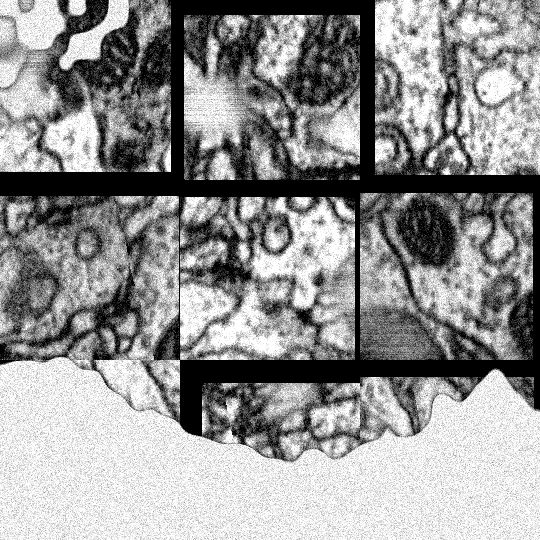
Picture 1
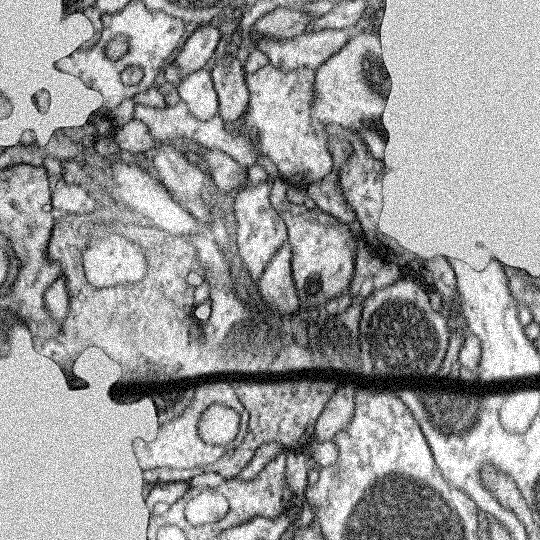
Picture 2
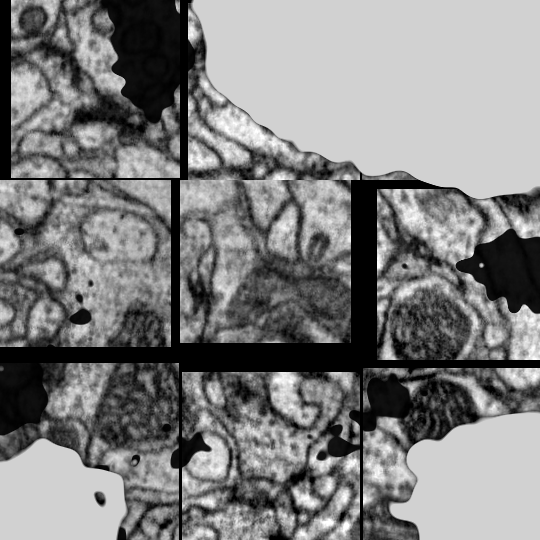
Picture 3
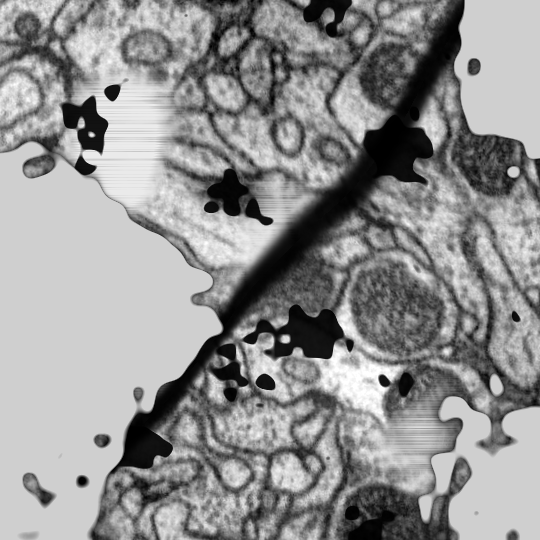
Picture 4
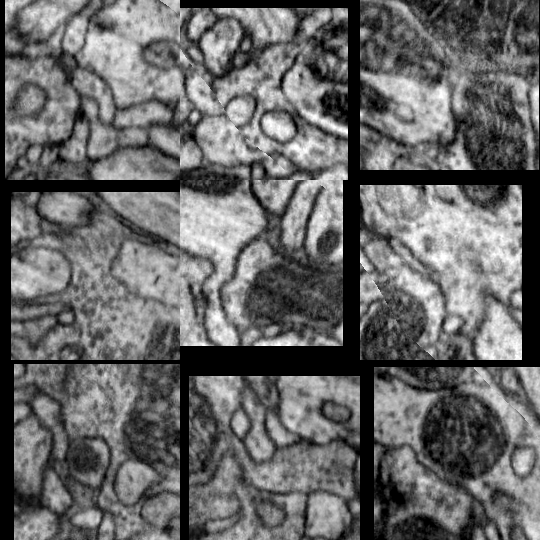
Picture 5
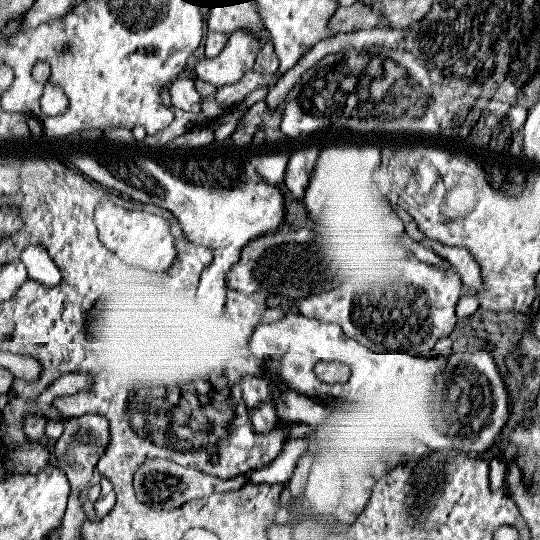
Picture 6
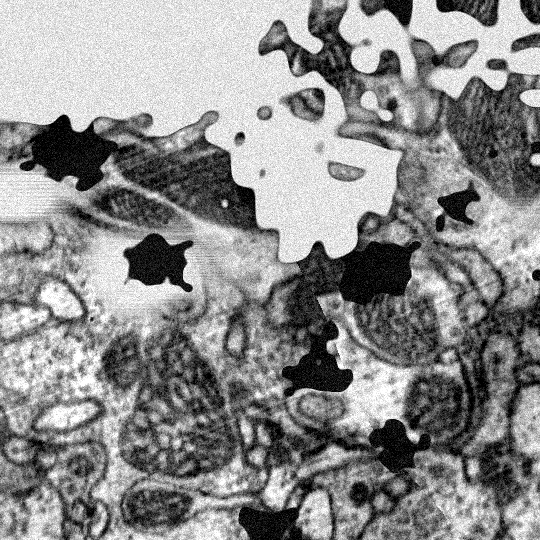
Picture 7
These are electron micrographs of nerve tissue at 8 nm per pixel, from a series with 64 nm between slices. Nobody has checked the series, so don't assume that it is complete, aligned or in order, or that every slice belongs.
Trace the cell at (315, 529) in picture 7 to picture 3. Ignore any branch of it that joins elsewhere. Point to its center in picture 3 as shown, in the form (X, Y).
(300, 490)

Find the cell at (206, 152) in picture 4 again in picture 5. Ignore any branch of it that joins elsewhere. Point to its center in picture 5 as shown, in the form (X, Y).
(181, 156)

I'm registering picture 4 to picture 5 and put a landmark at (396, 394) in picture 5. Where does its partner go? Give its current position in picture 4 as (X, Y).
(358, 365)

